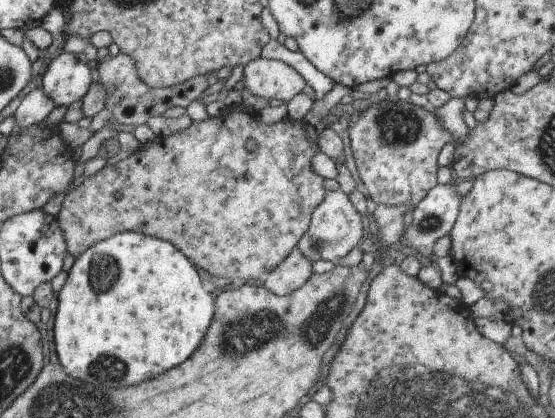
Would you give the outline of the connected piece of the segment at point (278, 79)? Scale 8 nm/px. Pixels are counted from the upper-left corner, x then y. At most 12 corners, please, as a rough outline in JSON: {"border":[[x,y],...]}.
{"border":[[243,63],[245,90],[287,102],[307,86],[288,64]]}

